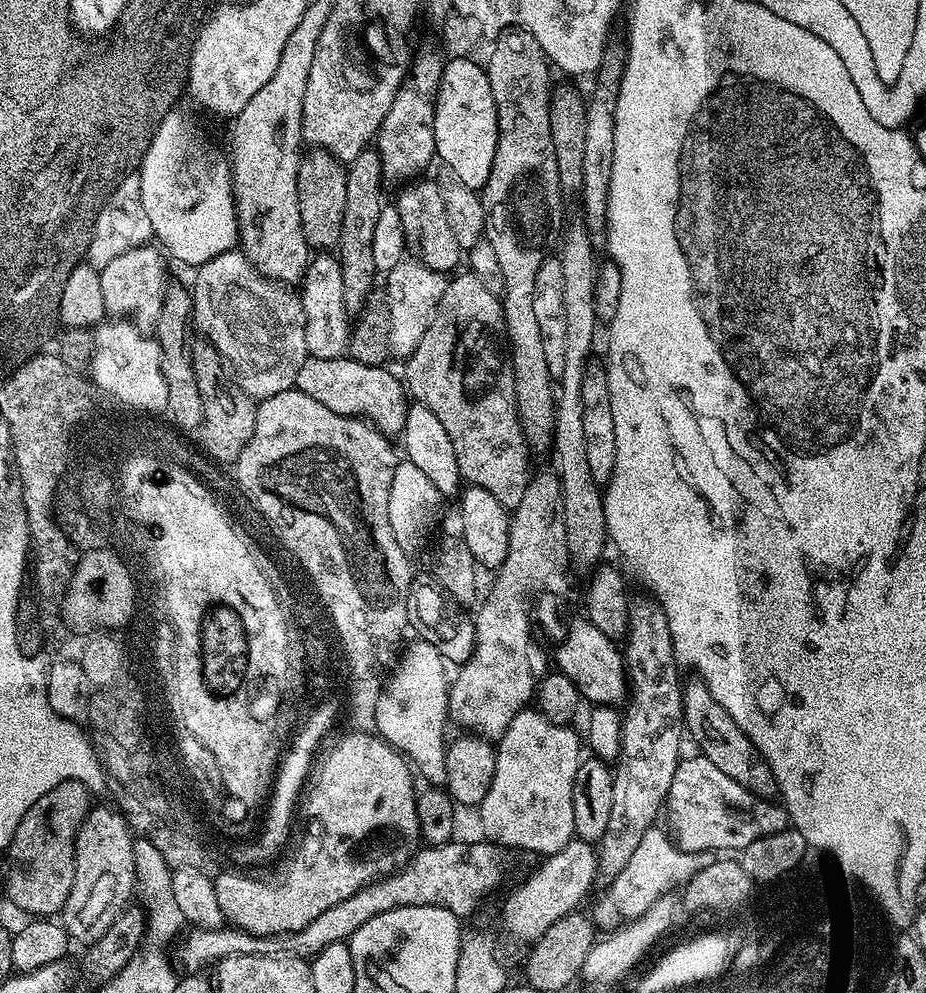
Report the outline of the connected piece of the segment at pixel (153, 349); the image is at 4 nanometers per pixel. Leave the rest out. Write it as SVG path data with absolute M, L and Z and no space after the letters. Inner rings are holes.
M112 318L100 325L103 331L100 332L100 353L96 362L96 377L99 377L100 384L150 414L163 413L168 407L168 391L162 370L160 341L137 328L128 318Z

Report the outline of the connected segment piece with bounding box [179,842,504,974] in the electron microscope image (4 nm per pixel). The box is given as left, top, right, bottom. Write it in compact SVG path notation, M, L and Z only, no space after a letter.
M491 842L456 843L421 847L399 870L373 880L371 884L358 890L358 894L350 894L350 898L338 902L338 906L330 906L330 910L318 914L318 918L314 918L314 922L309 922L302 930L289 932L286 936L255 936L231 926L193 927L192 933L179 941L180 964L185 968L183 971L196 974L204 970L207 964L212 966L231 956L286 955L311 961L326 946L339 940L347 942L354 930L362 926L362 922L370 922L370 918L402 906L442 906L455 916L467 918L503 882L504 860L500 857L501 849Z

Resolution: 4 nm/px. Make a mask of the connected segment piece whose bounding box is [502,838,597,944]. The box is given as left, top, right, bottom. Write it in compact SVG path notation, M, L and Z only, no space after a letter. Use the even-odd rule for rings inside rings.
M574 838L554 855L543 859L534 874L512 891L502 906L502 924L518 942L530 944L546 932L559 918L577 911L580 902L596 882L597 860L595 847L585 840Z

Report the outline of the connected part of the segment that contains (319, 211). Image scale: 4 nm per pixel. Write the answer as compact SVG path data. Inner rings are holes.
M312 150L301 159L298 170L298 210L302 214L302 230L312 250L332 250L340 243L342 214L346 210L345 165L323 150Z

